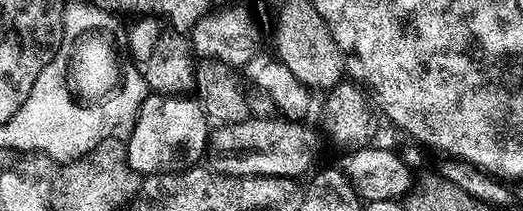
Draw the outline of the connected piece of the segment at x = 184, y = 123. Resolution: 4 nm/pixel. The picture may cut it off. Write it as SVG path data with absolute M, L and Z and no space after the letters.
M150 93L143 100L137 113L137 122L127 139L127 156L131 168L137 174L178 174L181 170L190 170L206 157L211 133L211 122L200 101L193 96Z

